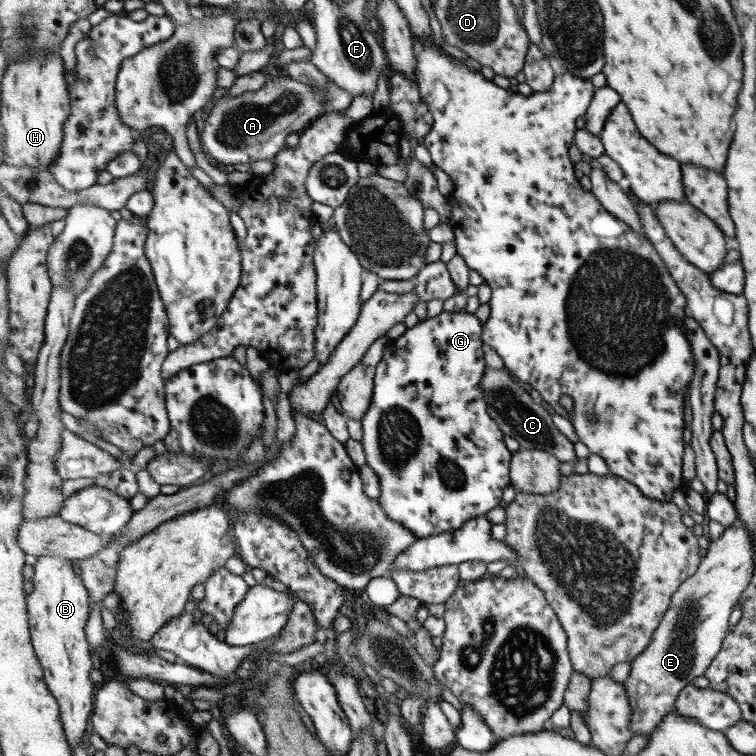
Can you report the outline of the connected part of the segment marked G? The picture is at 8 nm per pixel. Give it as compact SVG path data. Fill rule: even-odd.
M465 309L458 313L443 312L441 315L419 322L414 327L408 328L397 339L393 340L385 351L383 360L376 370L374 397L371 408L362 420L364 428L363 448L366 463L374 470L379 478L381 495L378 499L384 506L387 514L397 522L405 525L415 532L418 538L427 538L440 535L450 530L460 529L472 518L486 516L490 510L499 507L503 502L505 488L511 485L510 466L513 454L505 444L505 433L499 423L494 419L487 408L486 390L482 387L482 378L486 372L485 354L483 354L482 334L483 322L479 321L475 313Z

